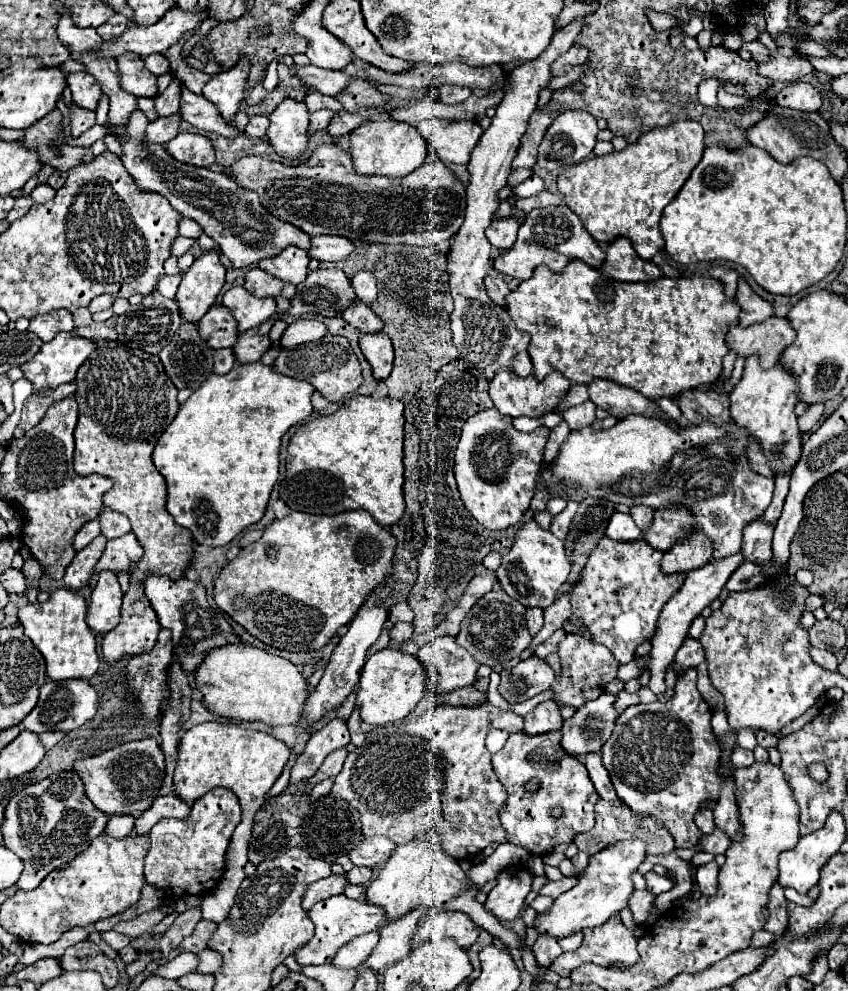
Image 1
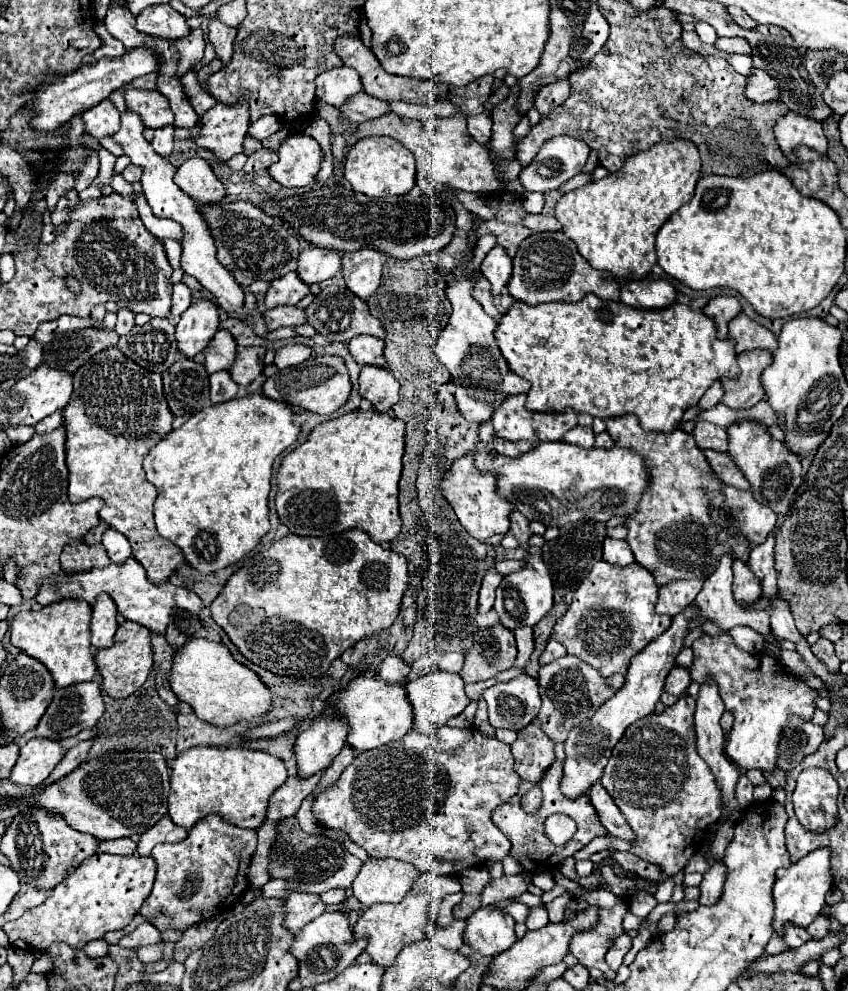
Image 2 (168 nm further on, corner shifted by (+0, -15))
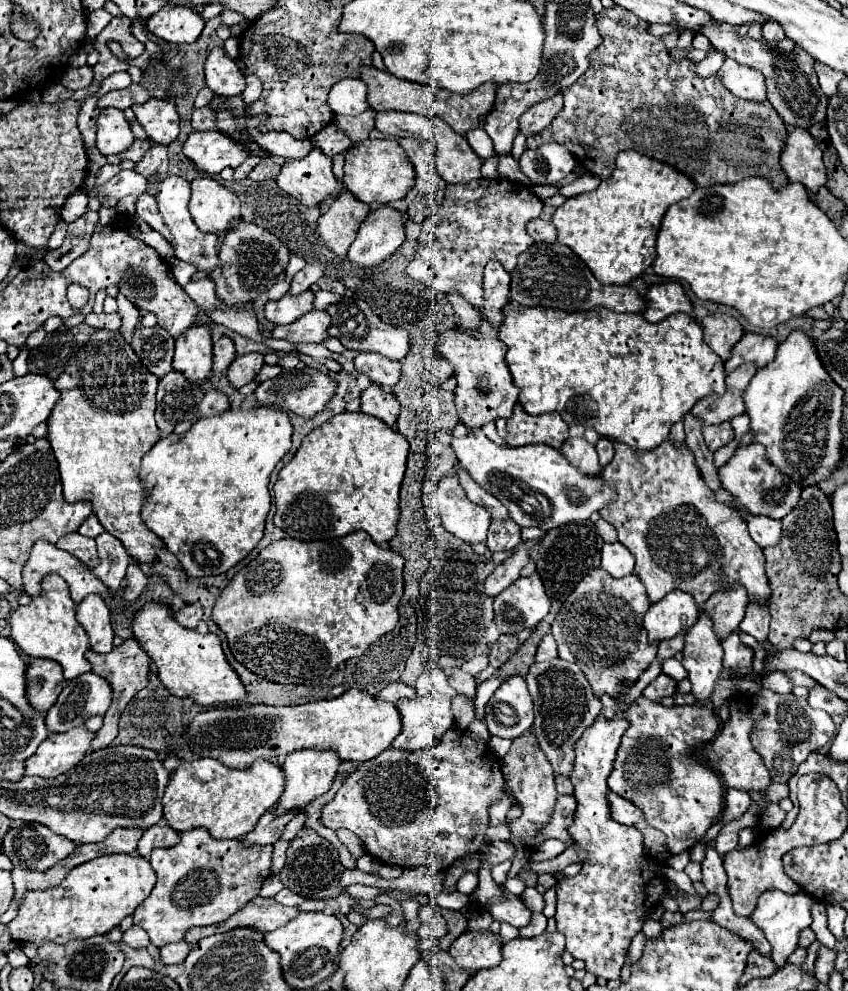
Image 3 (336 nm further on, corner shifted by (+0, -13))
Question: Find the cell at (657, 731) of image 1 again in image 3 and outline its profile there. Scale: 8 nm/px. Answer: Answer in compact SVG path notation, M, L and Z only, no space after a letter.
M639 697L625 711L625 719L629 727L621 737L607 785L613 793L633 801L643 811L647 823L667 837L669 853L677 855L693 847L719 819L723 809L721 779L695 757L695 749L709 743L719 731L713 703L697 701L695 705L663 707Z

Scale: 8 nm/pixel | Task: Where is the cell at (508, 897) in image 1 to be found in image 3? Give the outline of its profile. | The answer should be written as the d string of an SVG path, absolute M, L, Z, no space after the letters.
M465 931L453 941L453 945L449 947L449 955L461 969L465 969L471 975L481 969L491 969L497 963L501 963L499 935L493 935L491 931Z

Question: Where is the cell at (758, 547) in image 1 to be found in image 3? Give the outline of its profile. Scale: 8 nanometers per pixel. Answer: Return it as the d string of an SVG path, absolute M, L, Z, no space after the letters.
M735 585L733 589L715 593L715 597L709 597L699 609L713 621L713 631L717 633L717 639L723 641L739 627L741 617L745 615L745 605L747 593Z

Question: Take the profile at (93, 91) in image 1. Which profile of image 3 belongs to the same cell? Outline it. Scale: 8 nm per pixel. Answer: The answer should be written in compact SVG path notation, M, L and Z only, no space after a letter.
M103 109L97 119L97 149L103 155L119 155L133 145L133 133L119 109Z

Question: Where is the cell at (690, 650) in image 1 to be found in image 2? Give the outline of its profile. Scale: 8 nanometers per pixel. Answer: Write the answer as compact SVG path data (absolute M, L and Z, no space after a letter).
M673 667L673 671L669 671L669 679L665 681L665 691L671 695L683 695L687 691L691 683L691 675L689 669L685 667Z

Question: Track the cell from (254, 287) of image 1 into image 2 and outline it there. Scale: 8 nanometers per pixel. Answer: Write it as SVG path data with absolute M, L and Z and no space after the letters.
M279 305L279 307L267 309L267 311L263 313L263 319L265 319L267 331L273 331L273 329L277 329L277 327L281 327L281 325L293 327L293 325L305 323L305 311L303 311L303 309L297 309L297 307Z

